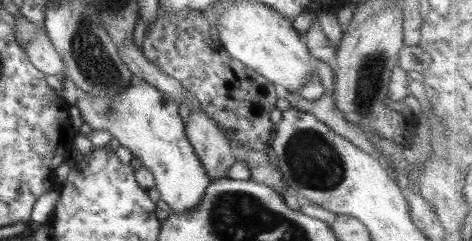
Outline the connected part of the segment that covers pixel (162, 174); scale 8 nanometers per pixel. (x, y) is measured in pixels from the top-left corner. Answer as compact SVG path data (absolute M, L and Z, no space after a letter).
M132 79L128 88L117 92L112 98L95 97L84 93L79 93L78 97L74 106L79 109L82 122L91 130L106 131L112 138L118 140L120 147L124 147L131 155L141 160L141 165L153 175L155 187L160 193L159 200L168 206L169 213L186 214L200 204L204 196L204 187L208 187L210 179L185 137L185 125L178 115L176 103L160 94L154 87L147 85L145 81L137 79Z

